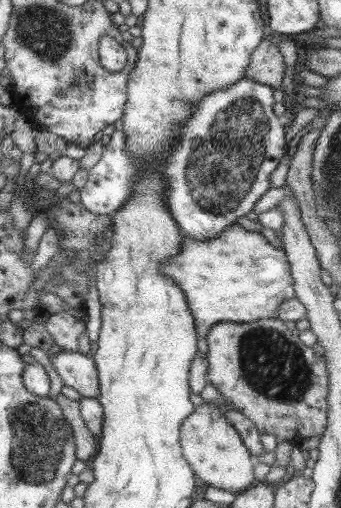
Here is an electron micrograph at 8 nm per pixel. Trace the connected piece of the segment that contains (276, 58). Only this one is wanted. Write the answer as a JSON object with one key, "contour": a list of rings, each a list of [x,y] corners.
{"contour":[[[270,39],[263,40],[250,60],[245,78],[274,89],[283,88],[286,65],[278,45],[274,45]]]}

